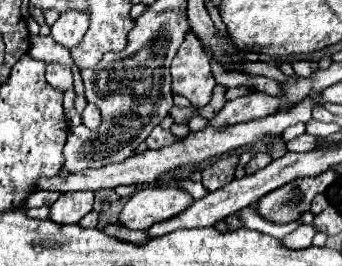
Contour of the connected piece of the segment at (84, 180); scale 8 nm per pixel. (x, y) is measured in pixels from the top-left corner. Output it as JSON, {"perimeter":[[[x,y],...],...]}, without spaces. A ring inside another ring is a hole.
{"perimeter":[[[306,98],[302,102],[298,102],[296,106],[292,106],[290,110],[278,110],[276,114],[270,114],[262,120],[254,120],[254,122],[246,122],[246,124],[232,124],[232,126],[222,126],[222,128],[214,128],[214,126],[206,126],[204,130],[200,132],[190,132],[186,138],[170,144],[170,146],[164,146],[164,148],[158,148],[158,150],[144,150],[144,152],[138,152],[138,154],[132,154],[128,156],[126,160],[118,162],[118,164],[108,164],[108,166],[102,166],[102,168],[90,168],[90,170],[82,170],[78,174],[70,174],[68,178],[46,178],[42,182],[38,182],[38,190],[58,190],[58,192],[78,192],[78,190],[104,190],[104,188],[116,188],[116,186],[126,186],[126,184],[150,184],[150,182],[156,182],[162,174],[174,170],[174,168],[180,168],[180,166],[186,166],[186,164],[200,164],[204,160],[210,160],[214,156],[220,156],[220,154],[226,154],[230,150],[238,150],[238,148],[244,148],[244,146],[250,146],[258,140],[264,140],[264,138],[278,138],[282,136],[282,132],[288,128],[288,126],[294,126],[294,124],[306,124],[310,118],[312,118],[312,108],[314,106],[320,106],[318,100],[314,98]]]}

